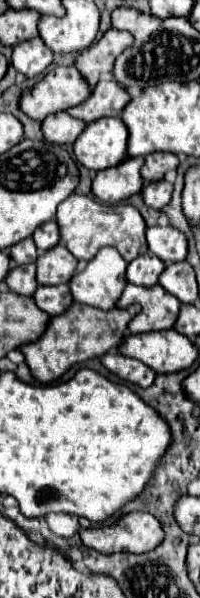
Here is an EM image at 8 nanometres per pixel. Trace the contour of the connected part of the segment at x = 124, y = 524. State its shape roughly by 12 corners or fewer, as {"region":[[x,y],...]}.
{"region":[[131,512],[81,542],[101,554],[143,554],[163,540],[149,512]]}

